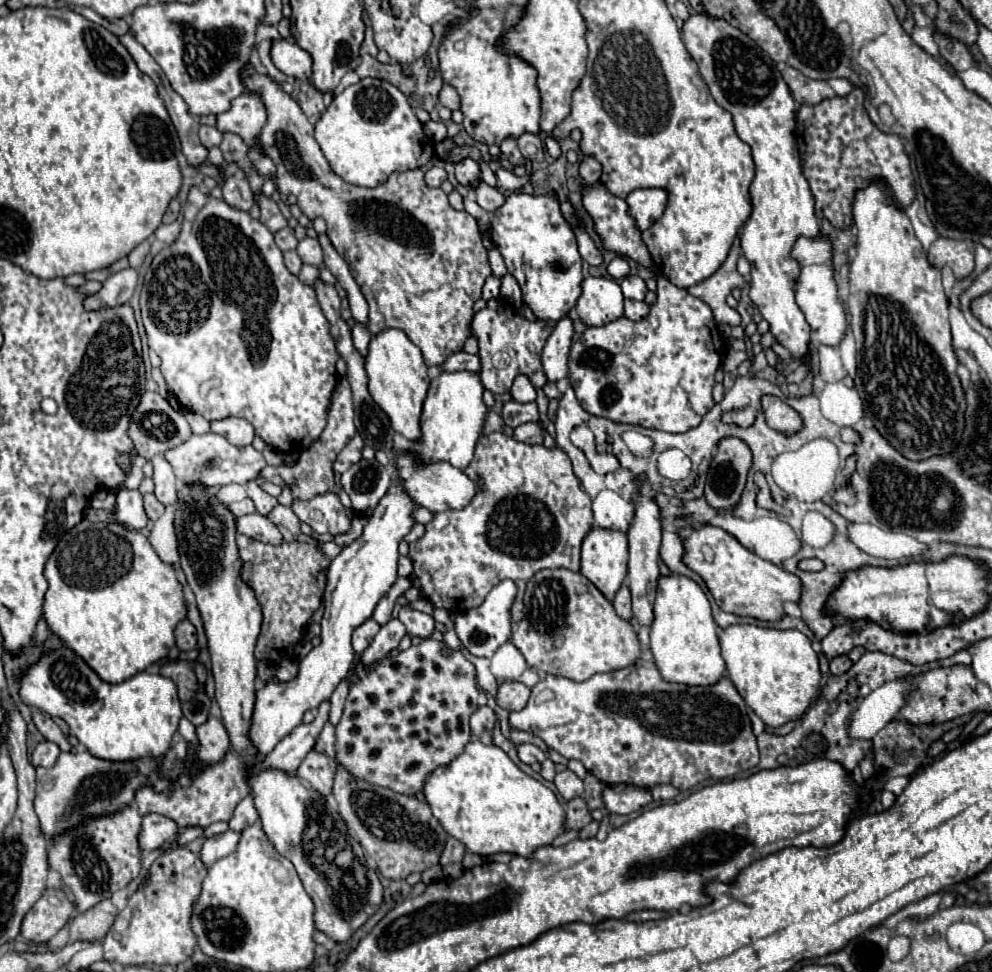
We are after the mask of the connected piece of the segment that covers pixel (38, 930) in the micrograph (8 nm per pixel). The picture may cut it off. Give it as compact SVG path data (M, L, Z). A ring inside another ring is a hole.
M47 888L35 906L25 914L21 936L33 944L45 944L71 918L73 904L63 888Z

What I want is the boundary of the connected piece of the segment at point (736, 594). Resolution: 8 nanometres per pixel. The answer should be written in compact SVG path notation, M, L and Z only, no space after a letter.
M703 524L701 528L681 538L685 548L683 564L695 570L703 578L703 582L707 584L709 592L713 594L721 610L739 616L753 616L759 620L775 622L783 618L781 600L793 600L793 602L799 600L801 582L795 574L789 574L781 566L775 566L759 558L757 554L741 546L725 530L713 524Z

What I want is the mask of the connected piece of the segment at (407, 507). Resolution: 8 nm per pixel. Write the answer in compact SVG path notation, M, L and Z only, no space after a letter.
M395 480L389 492L379 500L379 506L369 518L363 534L353 544L345 546L337 558L331 560L327 572L327 590L323 596L325 614L321 622L321 646L313 648L299 662L299 674L295 680L287 684L269 682L257 692L249 734L263 756L267 756L285 736L291 734L295 726L301 724L305 710L315 710L323 700L329 700L337 684L347 676L355 658L355 652L351 648L351 634L357 626L371 618L377 602L395 584L399 558L397 544L415 524L411 518L411 512L415 508L417 504Z

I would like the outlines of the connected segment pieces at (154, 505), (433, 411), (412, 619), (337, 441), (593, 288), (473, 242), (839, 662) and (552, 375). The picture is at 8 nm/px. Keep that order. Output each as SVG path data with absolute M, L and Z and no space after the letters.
M143 494L143 502L145 502L145 512L151 520L157 520L165 510L165 506L153 494Z
M441 372L437 378L433 378L421 414L423 438L419 442L413 442L411 452L425 462L445 460L455 468L467 468L473 460L473 452L477 440L483 434L485 418L489 412L483 402L483 392L485 386L479 372Z
M407 606L401 608L399 620L403 622L403 626L411 638L431 638L431 634L435 632L433 616L417 612L417 610L409 610Z
M341 378L339 386L335 388L335 394L331 398L331 410L329 410L327 426L325 426L321 438L317 442L313 442L307 450L301 452L301 456L299 456L295 466L279 466L277 468L277 472L285 480L285 484L293 488L293 496L295 498L311 498L311 494L323 494L333 486L335 478L333 478L331 464L333 464L337 452L353 438L353 434L355 434L353 396L351 396L351 388L349 388L347 378Z
M589 276L583 280L581 288L583 288L583 292L577 300L575 310L577 310L577 314L585 326L603 326L603 324L613 322L613 320L623 316L623 294L621 294L621 288L615 280L607 280L601 276L599 278Z
M253 64L241 70L241 82L247 92L259 94L267 110L267 124L261 132L265 154L277 166L277 188L285 196L295 196L307 218L323 218L333 248L345 258L349 270L369 304L369 332L377 336L383 330L399 328L421 348L427 366L439 366L447 356L459 352L471 336L469 324L473 304L481 298L481 288L491 276L487 248L481 240L477 220L465 210L455 210L441 188L427 188L421 170L395 172L377 188L359 188L343 182L327 164L319 144L313 138L313 124L301 112L299 104L267 74L259 74Z
M845 654L845 656L839 656L839 658L833 658L833 660L829 662L829 670L831 670L831 674L833 674L833 676L845 674L851 666L853 666L853 662L849 660L849 656L847 656L847 654Z
M563 318L557 322L553 334L549 336L545 348L543 348L543 372L549 382L559 382L567 376L567 354L573 338L573 324L571 318Z

